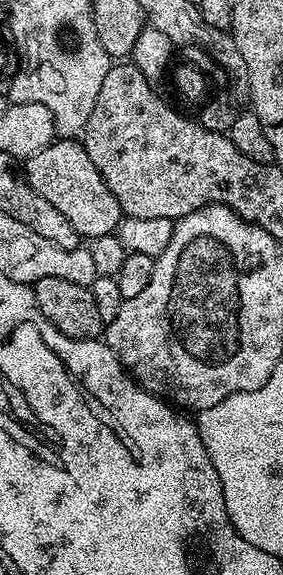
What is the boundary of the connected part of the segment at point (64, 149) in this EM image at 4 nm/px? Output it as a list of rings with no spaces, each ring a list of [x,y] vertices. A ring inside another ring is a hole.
[[[69,136],[58,137],[47,148],[43,148],[43,152],[35,152],[35,156],[24,159],[23,173],[25,179],[31,184],[31,188],[35,188],[35,192],[39,192],[39,196],[43,196],[43,200],[47,200],[47,204],[51,204],[51,208],[59,208],[59,212],[63,212],[63,216],[67,216],[67,224],[71,224],[71,228],[75,228],[75,232],[82,239],[107,236],[116,231],[117,225],[123,217],[121,209],[111,188],[107,188],[107,184],[101,173],[95,168],[95,164],[91,164],[91,156],[87,156],[84,145],[80,141]]]

